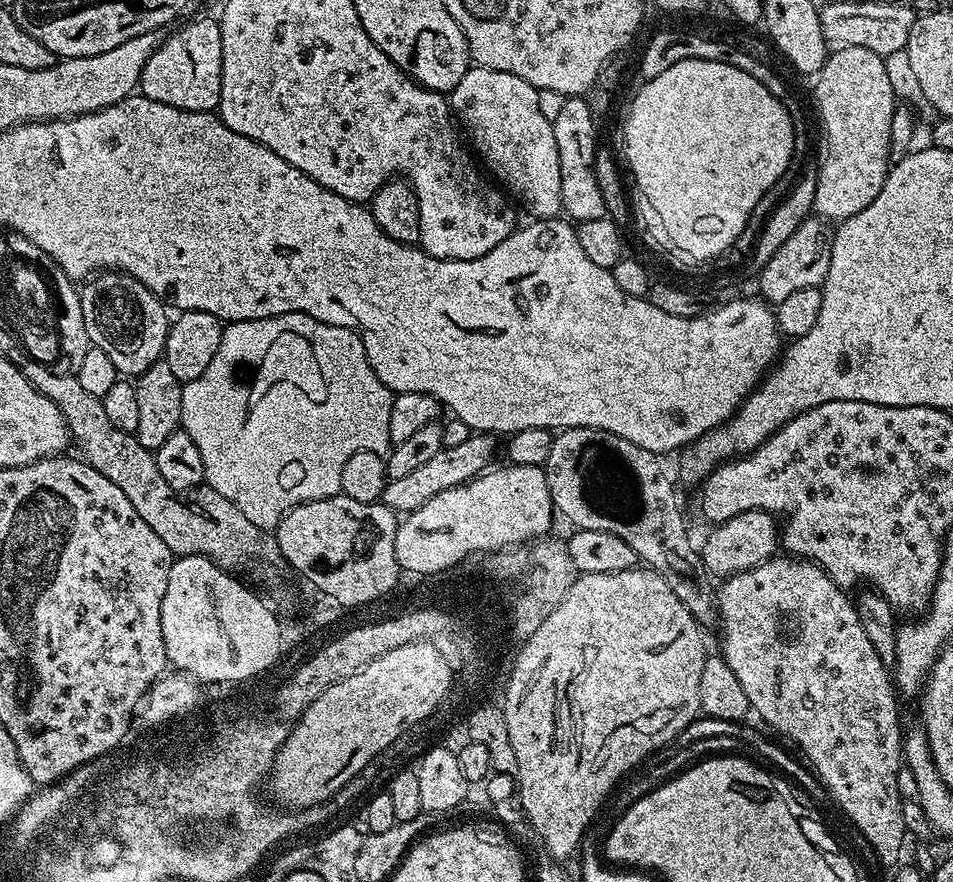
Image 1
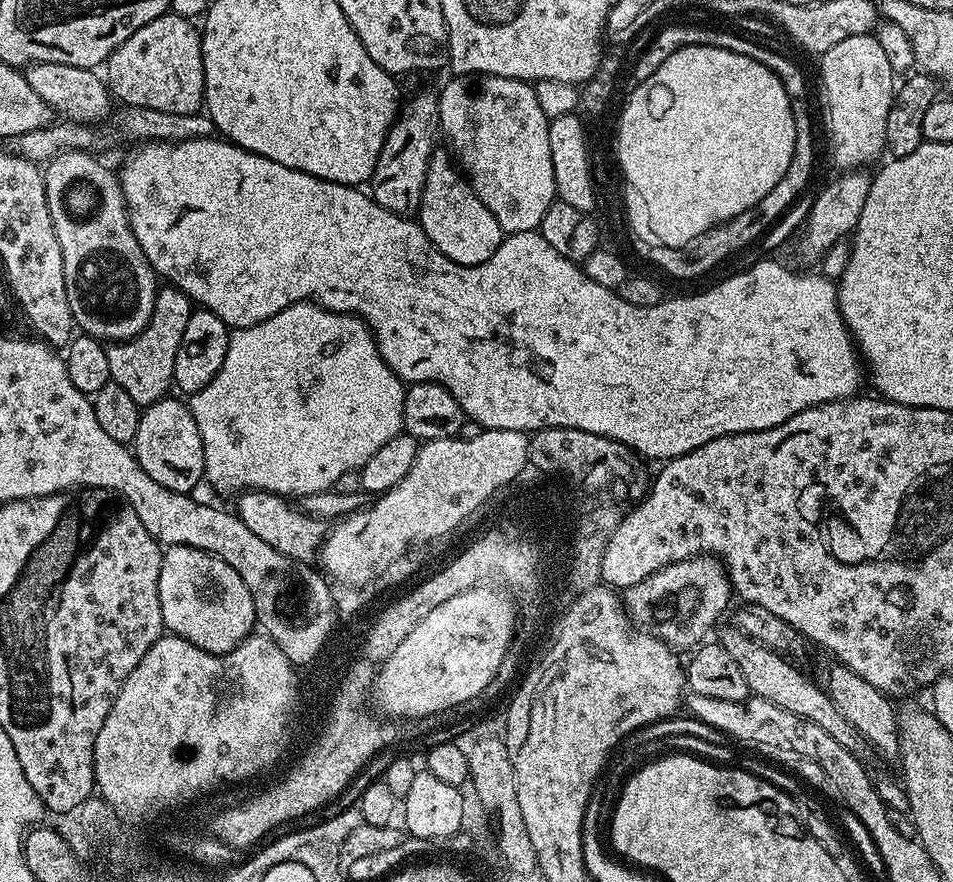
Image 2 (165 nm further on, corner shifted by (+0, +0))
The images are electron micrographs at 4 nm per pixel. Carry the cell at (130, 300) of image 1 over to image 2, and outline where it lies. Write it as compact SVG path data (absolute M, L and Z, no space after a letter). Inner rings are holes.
M60 152L52 160L48 161L43 169L44 189L46 190L46 202L50 206L50 218L54 222L54 234L58 234L58 242L62 246L62 266L64 267L64 277L66 278L66 298L70 302L72 316L76 319L76 328L81 333L94 336L101 342L115 342L118 340L129 340L140 333L150 322L154 314L154 302L158 291L158 277L138 238L133 234L128 217L128 203L124 201L124 187L120 185L119 175L115 171L111 172L102 161L99 155L91 152Z

